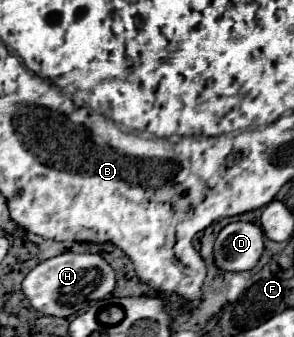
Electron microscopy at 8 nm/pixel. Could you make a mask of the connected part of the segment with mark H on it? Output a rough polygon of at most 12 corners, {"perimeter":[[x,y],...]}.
{"perimeter":[[64,252],[22,282],[50,316],[88,310],[114,290],[100,254]]}

